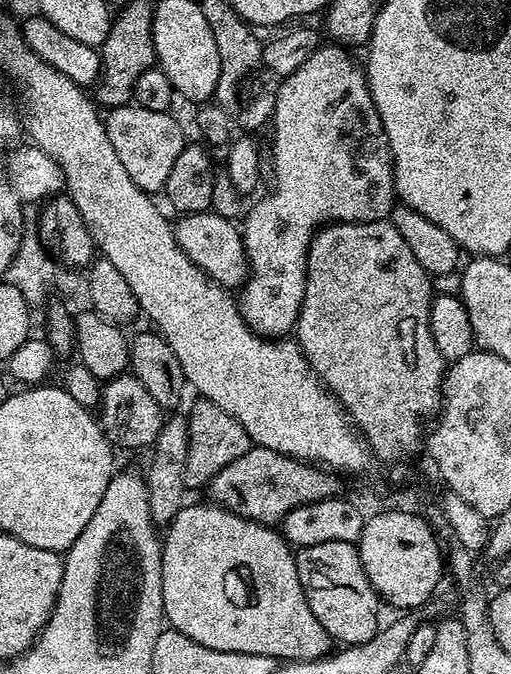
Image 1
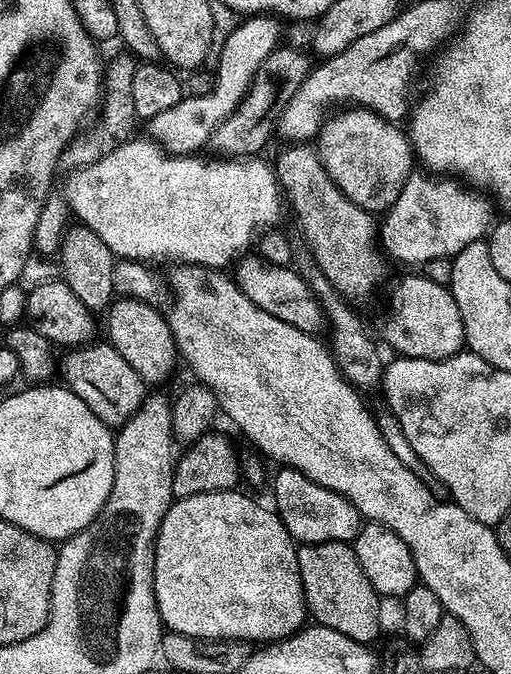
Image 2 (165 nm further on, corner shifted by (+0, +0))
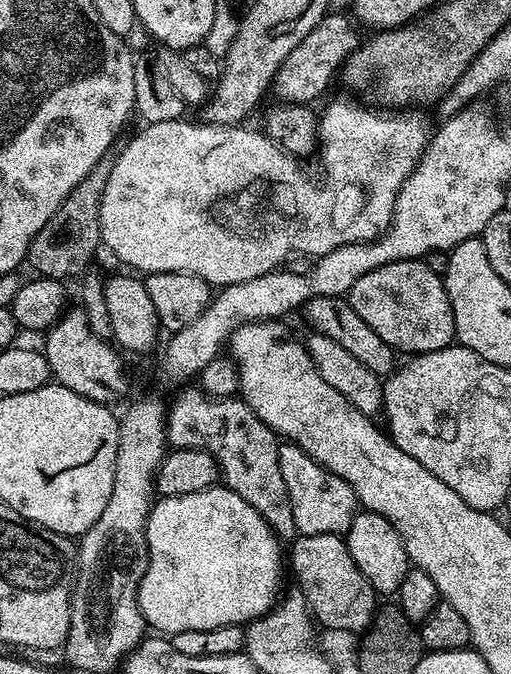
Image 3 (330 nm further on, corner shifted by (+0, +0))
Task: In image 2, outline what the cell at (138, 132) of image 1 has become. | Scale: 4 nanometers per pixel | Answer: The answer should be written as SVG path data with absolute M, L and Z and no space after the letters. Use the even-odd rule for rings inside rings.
M252 14L241 19L236 29L226 38L222 46L219 64L214 68L216 85L210 94L204 97L185 95L184 99L178 102L170 110L162 110L152 120L147 121L147 135L165 153L174 156L186 156L199 153L203 144L207 145L212 139L212 132L221 124L226 117L236 111L258 66L278 47L276 40L280 36L281 21L271 14Z

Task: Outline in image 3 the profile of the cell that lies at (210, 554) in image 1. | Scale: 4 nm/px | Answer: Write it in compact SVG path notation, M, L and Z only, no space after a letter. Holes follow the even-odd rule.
M226 486L157 499L148 513L144 537L148 540L148 565L140 579L136 600L145 625L157 633L214 630L231 624L244 626L269 612L277 603L281 591L281 541L254 506Z

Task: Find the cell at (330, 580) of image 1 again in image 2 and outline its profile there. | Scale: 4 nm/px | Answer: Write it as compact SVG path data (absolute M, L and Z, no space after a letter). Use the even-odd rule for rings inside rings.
M342 542L300 544L296 553L304 587L304 602L311 619L330 630L338 630L338 634L346 634L346 638L354 638L354 642L371 645L372 639L380 632L382 600L374 586L370 586L370 578L362 574L355 547Z

